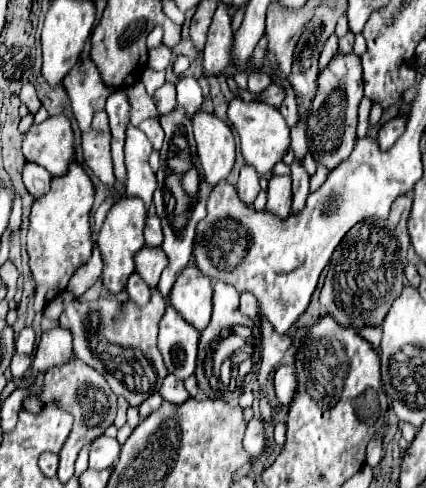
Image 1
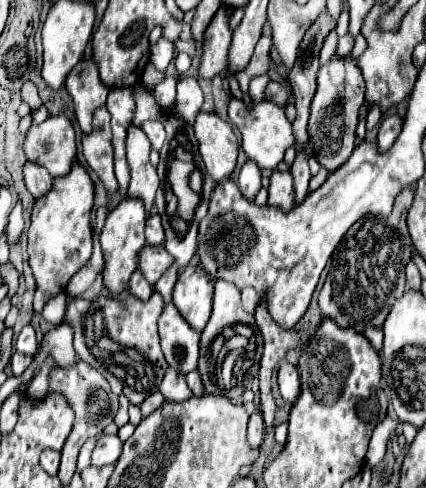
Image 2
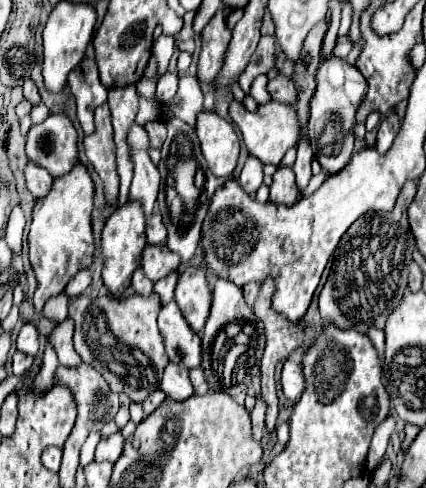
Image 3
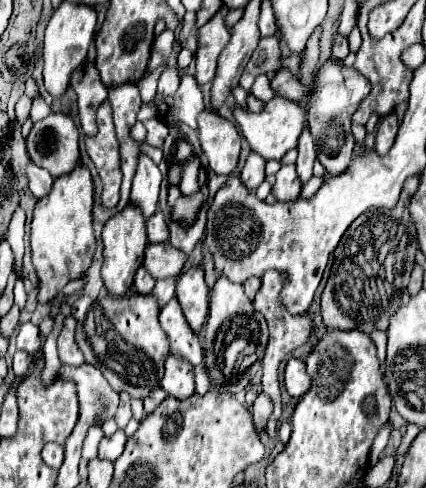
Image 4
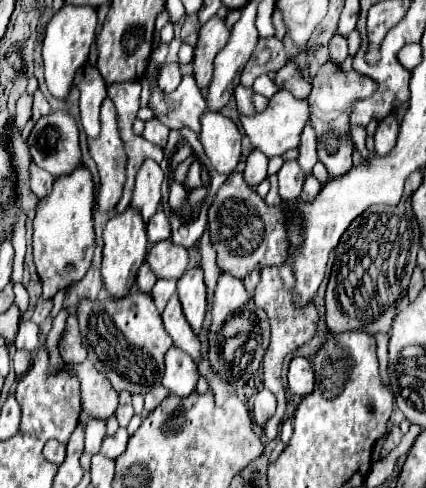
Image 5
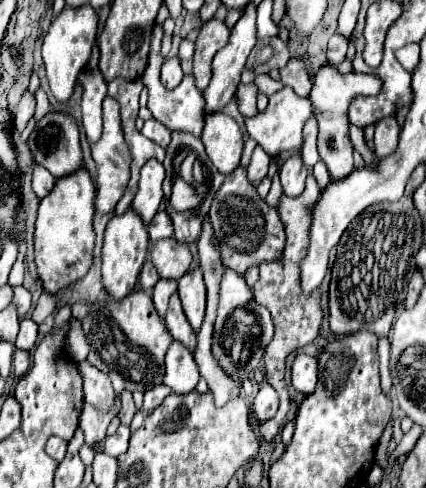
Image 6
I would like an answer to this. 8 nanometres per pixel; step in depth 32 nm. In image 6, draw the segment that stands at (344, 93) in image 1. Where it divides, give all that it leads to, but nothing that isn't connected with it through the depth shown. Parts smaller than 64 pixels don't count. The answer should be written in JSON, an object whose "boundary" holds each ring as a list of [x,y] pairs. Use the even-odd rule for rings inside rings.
{"boundary":[[[324,64],[318,74],[312,78],[314,88],[310,92],[310,100],[314,106],[314,116],[318,120],[318,152],[322,162],[328,166],[328,172],[332,176],[332,180],[340,180],[344,176],[348,176],[354,168],[354,160],[352,160],[352,142],[348,136],[348,108],[352,98],[356,96],[372,96],[374,92],[380,90],[380,84],[376,84],[376,76],[364,76],[364,74],[356,74],[356,72],[348,72],[348,74],[340,74],[336,70],[336,66],[332,64]]]}

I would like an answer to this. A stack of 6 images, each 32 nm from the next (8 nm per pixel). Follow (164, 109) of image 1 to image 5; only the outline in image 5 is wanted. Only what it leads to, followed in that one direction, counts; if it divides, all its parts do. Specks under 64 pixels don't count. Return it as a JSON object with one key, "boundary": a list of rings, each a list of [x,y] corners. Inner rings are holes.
{"boundary":[[[178,62],[164,64],[162,70],[160,70],[160,76],[158,76],[158,88],[162,92],[174,92],[178,88],[180,80],[182,80],[182,74],[180,74],[180,68],[178,68]]]}

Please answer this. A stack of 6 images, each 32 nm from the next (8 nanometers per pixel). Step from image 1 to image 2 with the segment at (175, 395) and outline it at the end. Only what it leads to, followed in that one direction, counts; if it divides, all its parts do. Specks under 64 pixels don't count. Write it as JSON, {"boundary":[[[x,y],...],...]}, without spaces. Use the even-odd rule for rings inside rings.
{"boundary":[[[168,368],[166,376],[164,376],[164,380],[162,380],[162,384],[160,384],[160,392],[162,392],[162,394],[166,396],[166,400],[170,400],[170,402],[184,402],[184,400],[188,400],[188,398],[192,396],[192,392],[190,392],[188,386],[186,386],[184,376],[176,374],[176,370],[172,370],[172,368]]]}

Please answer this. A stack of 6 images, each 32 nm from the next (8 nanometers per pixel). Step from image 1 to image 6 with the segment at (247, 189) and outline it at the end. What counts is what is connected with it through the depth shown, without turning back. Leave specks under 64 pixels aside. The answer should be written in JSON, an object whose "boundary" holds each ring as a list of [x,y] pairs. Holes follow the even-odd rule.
{"boundary":[[[256,146],[254,154],[250,158],[250,164],[246,168],[248,180],[252,180],[252,184],[262,182],[262,178],[266,178],[266,174],[268,174],[268,164],[270,164],[270,156],[262,148]]]}

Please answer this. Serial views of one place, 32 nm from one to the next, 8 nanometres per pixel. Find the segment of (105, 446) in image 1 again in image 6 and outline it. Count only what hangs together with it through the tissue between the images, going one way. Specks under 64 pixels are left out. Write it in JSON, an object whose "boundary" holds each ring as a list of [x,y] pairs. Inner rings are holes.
{"boundary":[[[120,426],[114,436],[106,436],[102,452],[116,458],[116,456],[120,456],[120,454],[126,452],[128,440],[130,440],[130,428],[128,428],[128,426]]]}

